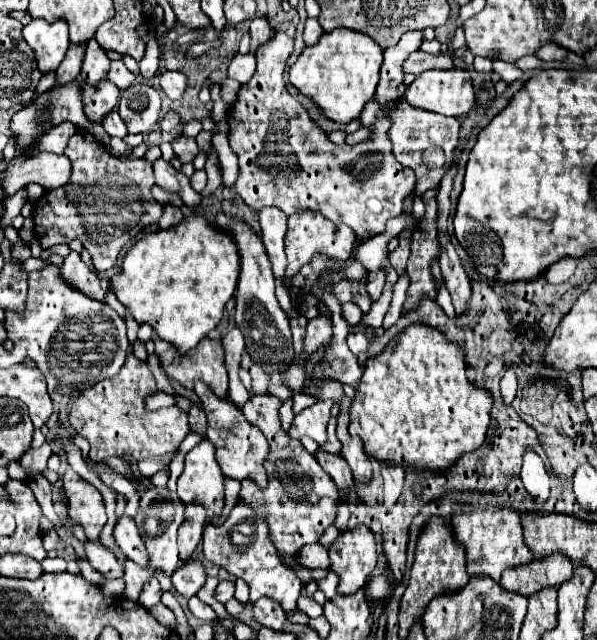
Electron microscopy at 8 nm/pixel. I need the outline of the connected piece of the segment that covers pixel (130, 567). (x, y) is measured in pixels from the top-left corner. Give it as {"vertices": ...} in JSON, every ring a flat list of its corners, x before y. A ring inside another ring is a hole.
{"vertices":[[129,558,125,561,125,574,123,579,126,583,123,596,134,602,138,601,143,584,152,576,156,576,162,585,162,590,171,590,173,585,170,577,164,575,161,569,142,568]]}

